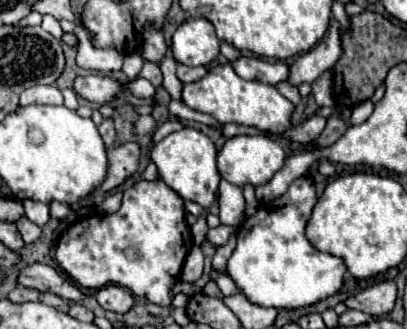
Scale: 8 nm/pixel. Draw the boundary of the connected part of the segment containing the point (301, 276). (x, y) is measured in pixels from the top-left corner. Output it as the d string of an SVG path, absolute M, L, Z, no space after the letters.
M299 177L289 185L289 191L285 195L259 207L253 217L241 223L237 231L237 247L227 263L227 271L237 283L237 287L245 291L245 295L249 295L251 303L257 303L261 307L275 307L275 309L279 307L297 309L297 307L307 307L321 299L327 299L343 287L343 281L347 275L347 267L343 259L317 251L305 237L305 225L311 217L315 203L317 203L317 193L315 193L313 181L309 177Z

